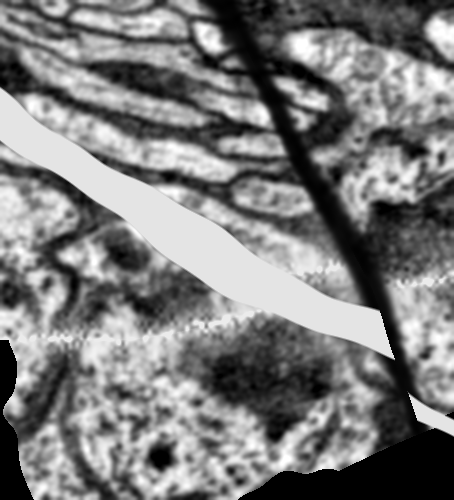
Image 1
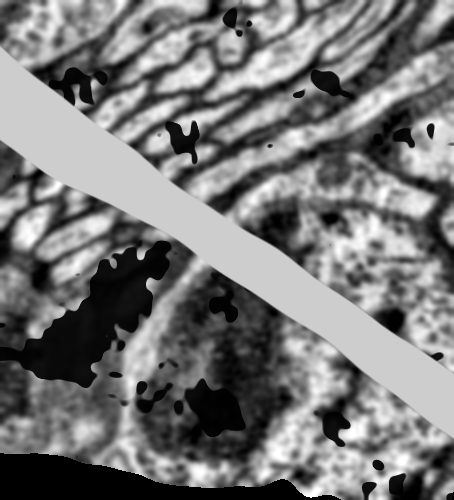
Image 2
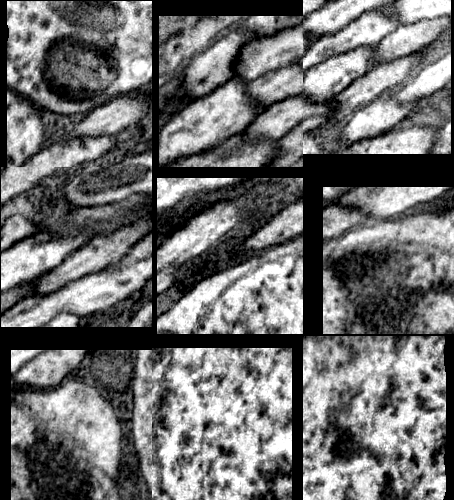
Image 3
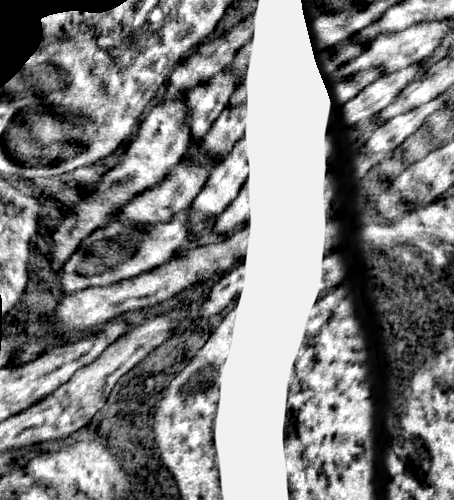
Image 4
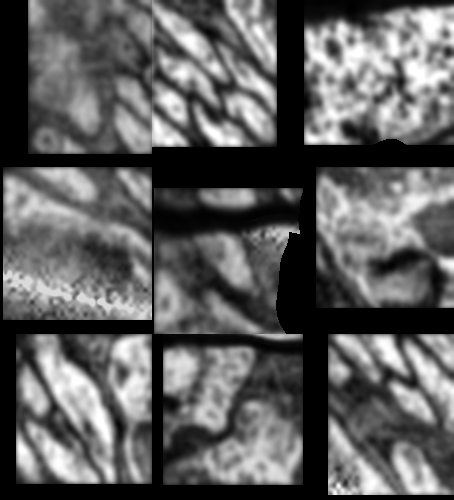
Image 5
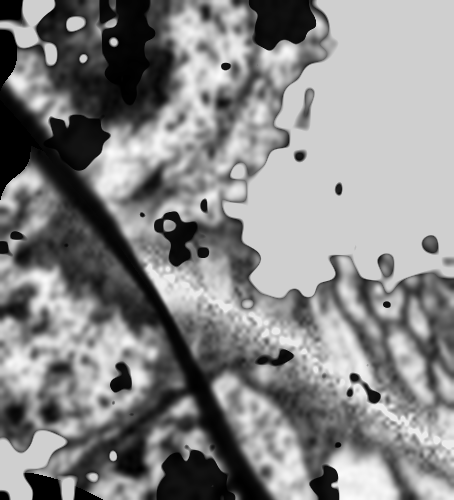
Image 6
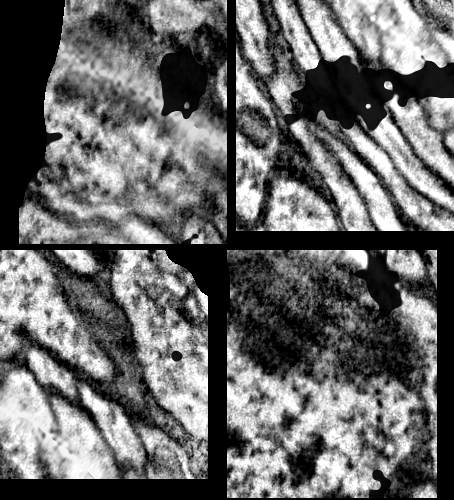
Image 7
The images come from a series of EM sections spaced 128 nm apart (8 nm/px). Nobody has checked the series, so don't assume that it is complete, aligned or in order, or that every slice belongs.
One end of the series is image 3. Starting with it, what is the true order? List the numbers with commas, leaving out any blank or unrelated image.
3, 4, 5, 2, 7, 1, 6

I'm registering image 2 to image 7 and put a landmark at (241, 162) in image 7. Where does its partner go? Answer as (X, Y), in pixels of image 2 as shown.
(362, 203)

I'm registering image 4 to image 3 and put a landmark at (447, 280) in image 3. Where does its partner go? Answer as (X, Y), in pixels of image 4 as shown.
(451, 262)

